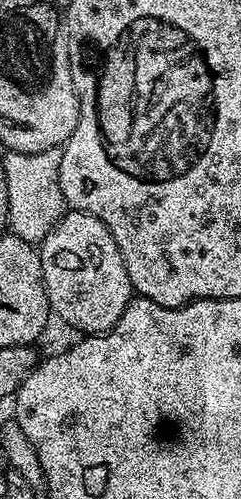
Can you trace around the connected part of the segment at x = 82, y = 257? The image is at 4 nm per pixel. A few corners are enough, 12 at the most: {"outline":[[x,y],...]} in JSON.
{"outline":[[67,211],[42,240],[53,316],[107,333],[132,299],[108,227]]}

